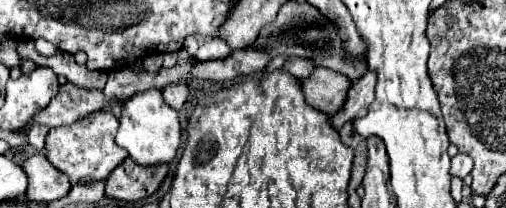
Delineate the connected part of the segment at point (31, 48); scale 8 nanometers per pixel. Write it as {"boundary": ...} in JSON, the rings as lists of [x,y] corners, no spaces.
{"boundary":[[[19,40],[17,52],[19,52],[21,58],[31,58],[35,64],[45,64],[45,56],[41,56],[41,54],[35,50],[35,44],[33,44],[31,40]]]}

